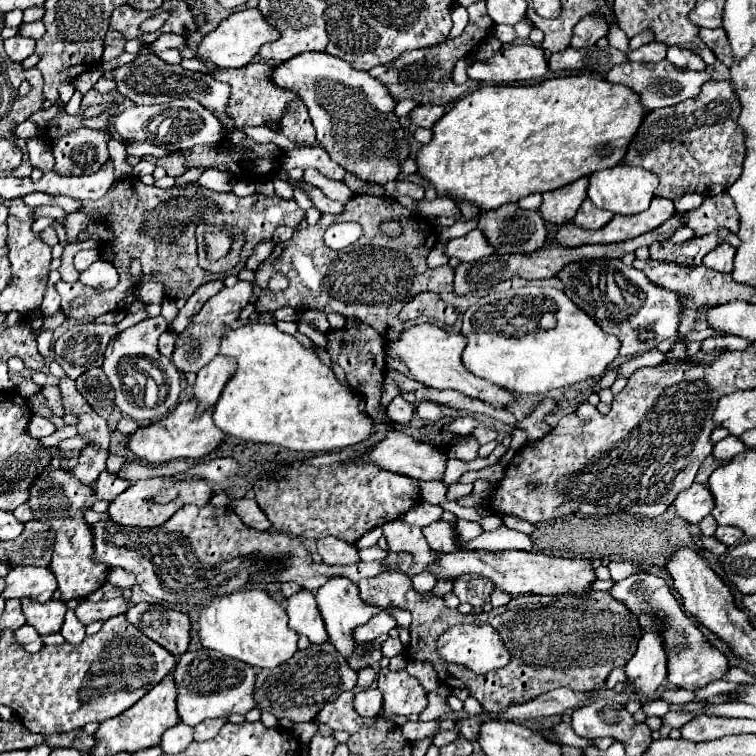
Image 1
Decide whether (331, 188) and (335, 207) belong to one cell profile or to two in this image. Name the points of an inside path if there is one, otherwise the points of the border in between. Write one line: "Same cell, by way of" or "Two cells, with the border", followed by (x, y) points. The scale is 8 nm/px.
Two cells, with the border (303, 179), (320, 188), (328, 198), (345, 205)

